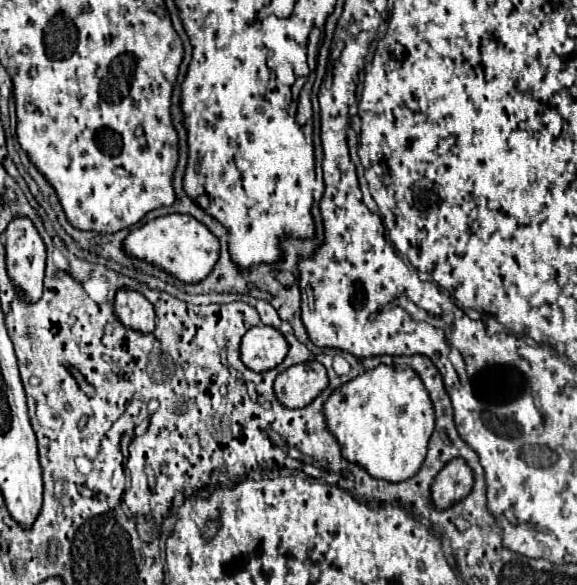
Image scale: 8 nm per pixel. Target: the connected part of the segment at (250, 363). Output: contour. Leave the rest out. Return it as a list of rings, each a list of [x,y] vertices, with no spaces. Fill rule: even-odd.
[[[255,325],[241,339],[241,361],[253,371],[269,371],[277,367],[289,351],[289,345],[281,331]]]

